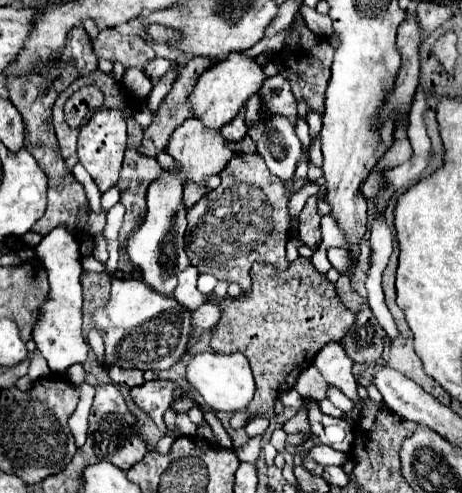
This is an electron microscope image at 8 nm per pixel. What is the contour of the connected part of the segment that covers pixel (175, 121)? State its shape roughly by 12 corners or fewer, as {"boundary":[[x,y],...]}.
{"boundary":[[191,57],[165,95],[141,149],[155,157],[175,127],[192,115],[195,75],[209,65]]}

